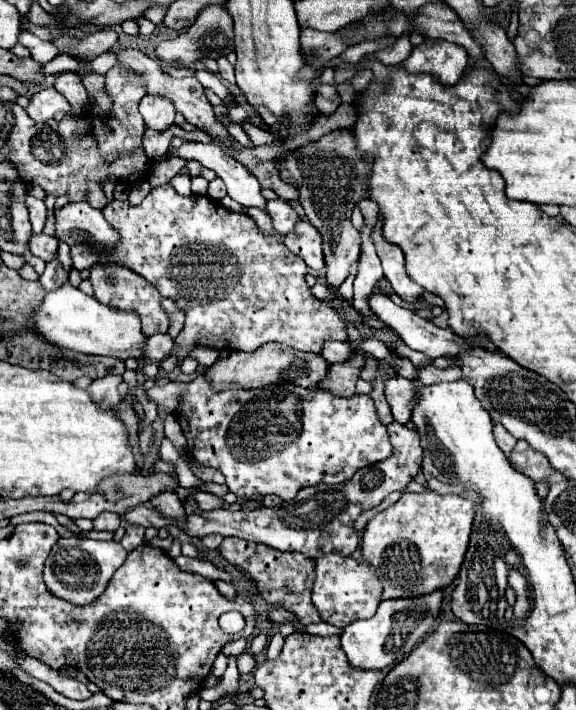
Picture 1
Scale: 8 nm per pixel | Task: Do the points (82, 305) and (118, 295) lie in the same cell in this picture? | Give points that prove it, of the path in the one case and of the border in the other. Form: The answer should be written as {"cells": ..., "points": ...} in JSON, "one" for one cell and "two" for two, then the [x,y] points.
{"cells":"two","points":[[93,296],[96,297],[98,302],[106,306],[113,306],[120,310],[135,310],[141,320],[142,332],[147,337]]}

